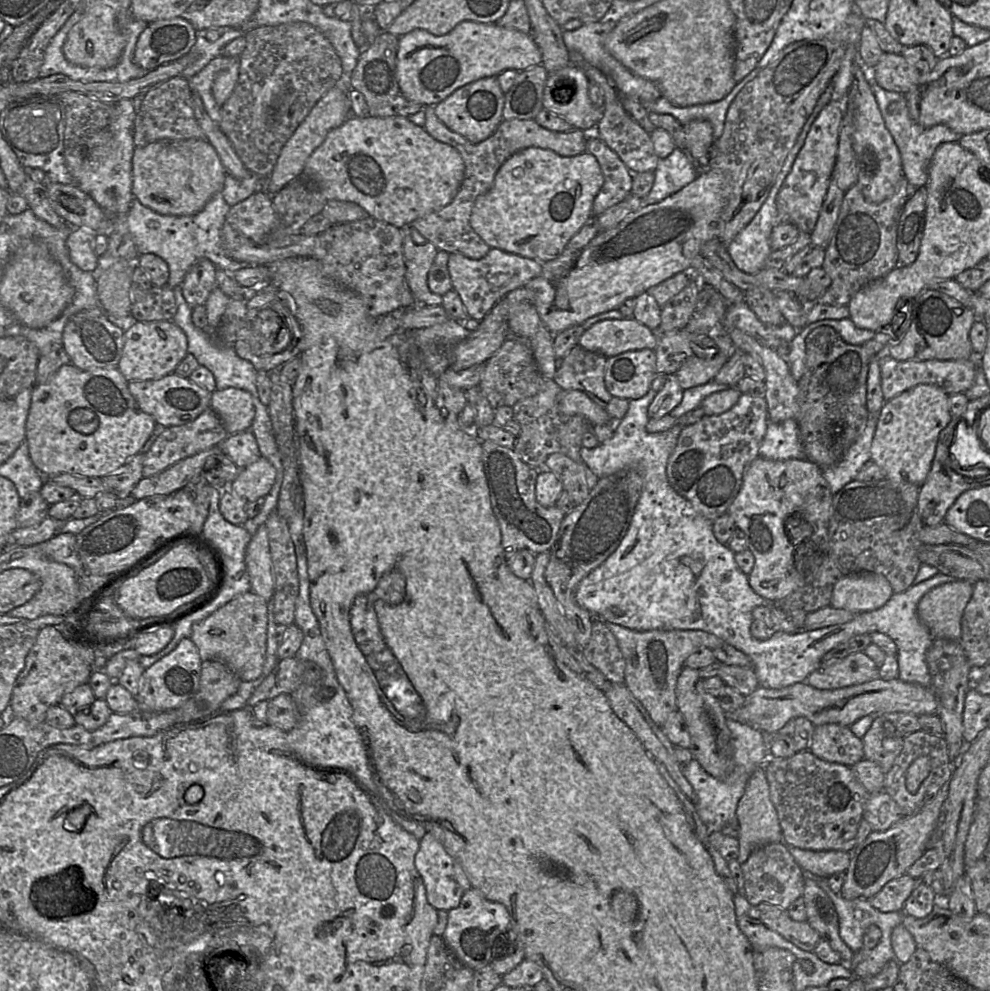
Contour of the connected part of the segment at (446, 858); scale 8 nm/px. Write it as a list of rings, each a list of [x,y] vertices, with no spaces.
[[[426,832],[419,841],[414,864],[423,880],[428,903],[436,910],[449,911],[456,908],[463,894],[472,887],[462,866],[446,852],[443,845],[431,833]]]

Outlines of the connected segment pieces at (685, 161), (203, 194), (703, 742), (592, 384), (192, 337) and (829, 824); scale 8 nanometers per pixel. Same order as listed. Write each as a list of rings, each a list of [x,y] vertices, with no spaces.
[[[676,146],[669,156],[659,159],[652,188],[642,199],[641,206],[658,203],[695,180],[699,172],[693,162]]]
[[[205,139],[161,140],[136,147],[132,159],[132,194],[161,215],[191,216],[200,212],[213,194],[221,192],[226,170]]]
[[[684,666],[676,684],[677,709],[683,715],[691,737],[691,752],[701,767],[711,776],[724,780],[734,768],[731,733],[726,724],[726,713],[717,697],[704,690],[698,669]]]
[[[577,344],[562,359],[553,380],[562,391],[579,390],[605,408],[612,398],[604,381],[606,361],[605,356]]]
[[[176,286],[172,290],[177,303],[177,313],[172,321],[186,334],[188,353],[192,354],[200,365],[206,367],[213,373],[216,381],[216,390],[224,390],[233,387],[249,392],[252,397],[256,395],[258,371],[255,369],[254,365],[239,357],[233,345],[219,342],[208,329],[197,328],[192,321],[193,308],[185,300],[181,286]]]
[[[804,750],[788,758],[770,757],[764,768],[770,799],[777,811],[785,844],[815,851],[853,851],[856,847],[858,826],[863,819],[864,806],[871,794],[857,780],[851,767],[827,762],[810,750]]]

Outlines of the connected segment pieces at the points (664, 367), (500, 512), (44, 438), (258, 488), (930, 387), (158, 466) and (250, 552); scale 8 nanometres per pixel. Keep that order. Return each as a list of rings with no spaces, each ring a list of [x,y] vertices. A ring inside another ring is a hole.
[[[686,329],[661,333],[657,337],[656,375],[675,374],[687,358],[696,355],[710,359],[716,353],[711,336],[692,334]]]
[[[481,441],[481,448],[491,508],[500,527],[505,559],[521,549],[535,555],[550,552],[565,514],[555,506],[544,507],[537,502],[535,485],[539,470],[524,463],[513,449],[492,441]]]
[[[68,363],[57,370],[46,383],[32,388],[25,439],[30,458],[44,477],[55,477],[62,473],[104,477],[139,454],[157,422],[139,408],[129,391],[128,383],[117,367],[82,370]]]
[[[260,456],[240,470],[228,489],[246,501],[256,501],[269,494],[275,479],[276,469],[265,457]]]
[[[933,384],[917,385],[886,401],[878,414],[871,460],[886,472],[886,479],[921,486],[936,452],[940,432],[950,423],[949,395]]]
[[[211,407],[207,408],[192,422],[179,426],[166,427],[152,444],[149,451],[144,454],[143,477],[150,477],[162,472],[177,462],[203,450],[220,447],[228,435],[219,416]]]
[[[265,523],[251,536],[245,551],[245,564],[250,578],[250,592],[270,602],[275,591],[275,579]]]

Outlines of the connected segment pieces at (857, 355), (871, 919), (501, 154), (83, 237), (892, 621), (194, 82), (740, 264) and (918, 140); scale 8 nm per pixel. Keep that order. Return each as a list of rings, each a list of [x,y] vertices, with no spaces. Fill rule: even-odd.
[[[914,300],[901,307],[905,320],[900,326],[875,331],[874,337],[862,345],[846,343],[830,326],[814,329],[806,339],[805,372],[798,380],[799,413],[796,422],[807,459],[821,468],[837,463],[863,432],[869,412],[866,406],[869,364],[886,346],[896,343],[909,329]]]
[[[803,871],[804,877],[814,880],[832,900],[838,914],[839,934],[842,940],[855,954],[861,949],[865,930],[870,925],[876,925],[887,935],[893,923],[902,923],[901,911],[881,912],[874,908],[867,899],[857,898],[847,900],[840,893],[833,892],[826,877],[819,877]]]
[[[434,106],[425,107],[424,110],[425,130],[436,140],[452,146],[459,152],[464,164],[464,177],[458,192],[449,204],[415,220],[411,226],[438,250],[449,254],[461,254],[471,259],[480,259],[490,250],[470,226],[472,206],[476,197],[491,187],[495,174],[504,161],[514,153],[529,147],[549,149],[564,157],[575,156],[585,151],[585,141],[588,137],[588,133],[575,128],[556,132],[541,127],[534,120],[502,119],[489,137],[479,143],[471,143],[444,125],[436,116]]]
[[[74,228],[67,239],[66,245],[71,261],[81,270],[94,272],[98,265],[95,254],[96,233],[84,228]]]
[[[650,389],[642,398],[629,400],[628,411],[620,421],[615,422],[611,439],[595,448],[584,446],[580,448],[584,463],[597,477],[609,476],[624,469],[635,469],[641,474],[643,485],[629,528],[619,546],[578,584],[574,594],[578,605],[589,611],[596,619],[640,632],[678,629],[712,633],[726,644],[746,654],[752,661],[752,668],[756,673],[759,686],[772,689],[781,689],[795,683],[806,682],[808,675],[822,666],[822,659],[827,652],[854,636],[880,632],[889,636],[896,644],[898,679],[923,687],[931,687],[931,676],[925,653],[934,638],[920,622],[917,616],[917,605],[932,588],[957,580],[940,572],[919,584],[911,585],[904,592],[893,593],[880,608],[857,613],[852,620],[846,623],[797,633],[777,630],[767,640],[758,640],[752,636],[750,627],[754,620],[753,609],[761,605],[771,606],[772,601],[767,601],[751,588],[748,574],[743,573],[735,561],[735,553],[728,545],[716,539],[713,522],[701,516],[690,502],[679,495],[669,484],[667,464],[683,426],[675,425],[663,432],[647,432],[646,425],[650,420],[648,407],[656,395],[657,392]]]
[[[219,56],[211,60],[196,75],[188,79],[191,92],[201,98],[205,111],[216,125],[219,125],[221,121],[221,108],[213,97],[212,86],[218,73],[229,68],[235,60],[236,57]]]
[[[806,123],[803,125],[799,135],[796,138],[796,141],[793,147],[790,149],[787,154],[784,164],[778,173],[776,180],[773,186],[770,189],[770,192],[763,202],[762,206],[752,218],[752,220],[726,245],[726,250],[728,251],[731,259],[737,266],[739,270],[747,274],[755,274],[759,270],[765,267],[765,261],[772,251],[770,247],[770,235],[772,228],[775,226],[776,217],[778,215],[776,207],[776,196],[781,188],[781,185],[791,170],[793,162],[801,149],[806,135],[811,127],[812,123]]]
[[[870,73],[868,84],[875,96],[885,126],[900,151],[903,173],[909,185],[917,189],[925,186],[929,179],[930,163],[937,147],[944,142],[958,142],[961,135],[944,124],[923,127],[911,118],[904,94],[885,90],[871,77]],[[891,102],[897,102],[898,105],[895,110],[889,112],[888,106]]]

